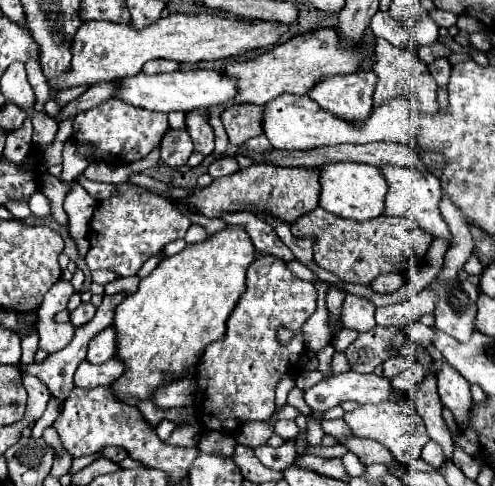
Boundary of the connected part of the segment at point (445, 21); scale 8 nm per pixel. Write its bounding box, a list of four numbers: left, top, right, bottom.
[430,8,457,28]

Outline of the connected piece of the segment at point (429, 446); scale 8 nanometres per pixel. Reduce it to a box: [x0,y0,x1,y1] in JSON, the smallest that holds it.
[421,442,445,466]

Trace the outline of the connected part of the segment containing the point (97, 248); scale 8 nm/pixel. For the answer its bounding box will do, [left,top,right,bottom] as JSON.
[87,182,191,276]

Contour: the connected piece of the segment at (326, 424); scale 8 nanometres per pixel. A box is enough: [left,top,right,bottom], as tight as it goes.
[321,418,351,440]

